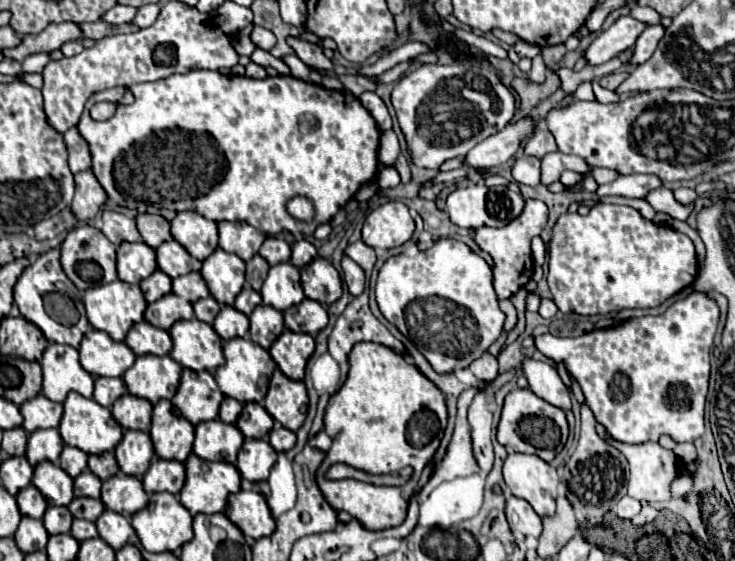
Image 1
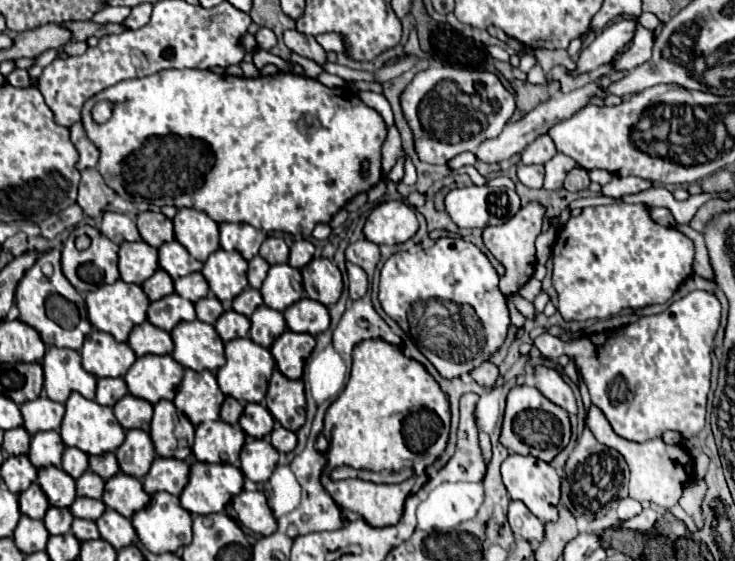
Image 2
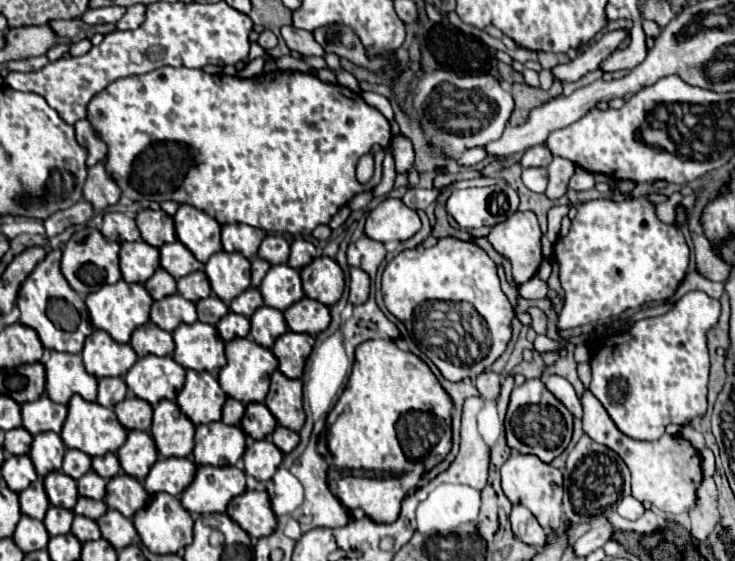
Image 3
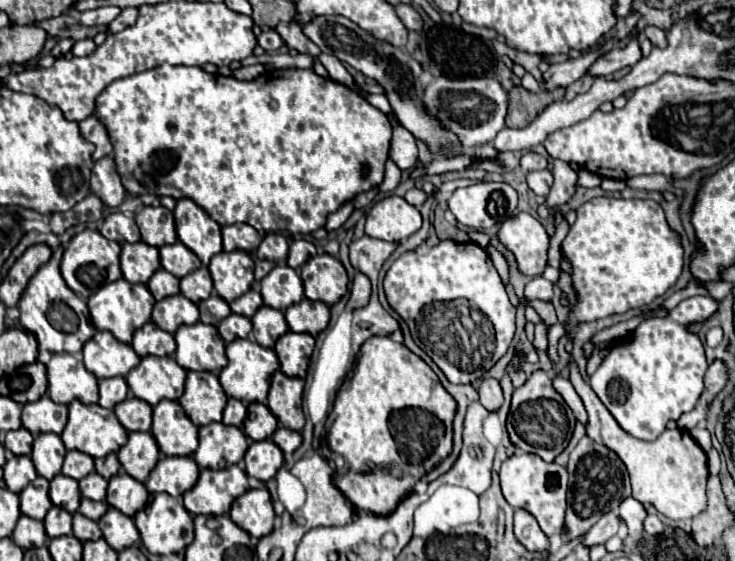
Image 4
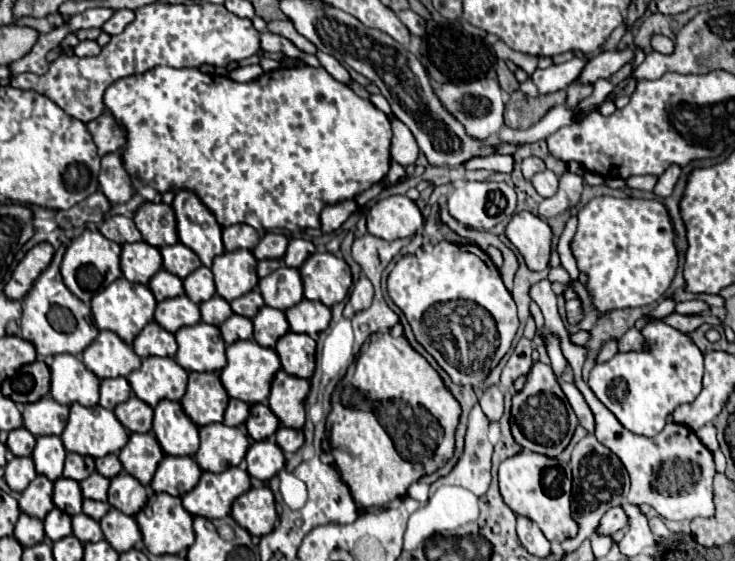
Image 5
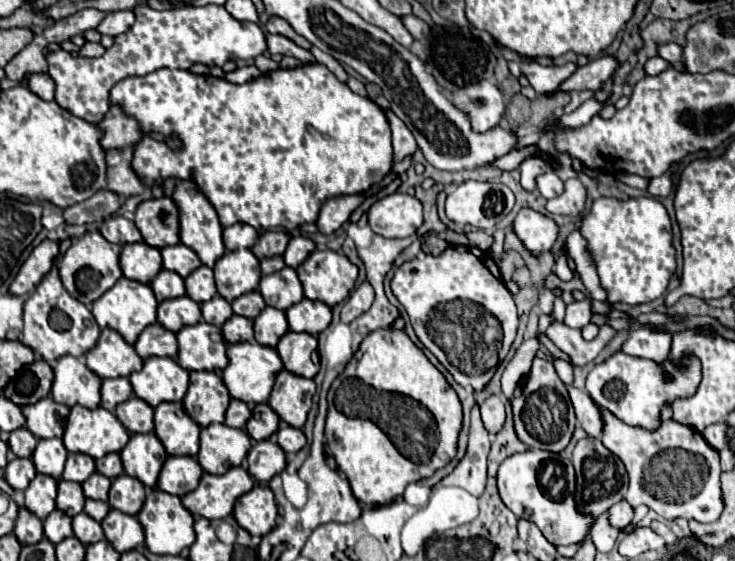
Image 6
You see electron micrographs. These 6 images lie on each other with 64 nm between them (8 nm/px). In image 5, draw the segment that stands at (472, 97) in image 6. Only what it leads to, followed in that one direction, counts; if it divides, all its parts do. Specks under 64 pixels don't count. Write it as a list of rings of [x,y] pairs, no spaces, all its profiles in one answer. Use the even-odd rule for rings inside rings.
[[[482,78],[482,80],[474,80],[474,82],[462,82],[462,84],[440,84],[438,88],[434,88],[438,100],[442,102],[442,106],[464,126],[466,134],[470,138],[476,140],[486,140],[488,136],[498,134],[498,130],[504,124],[504,100],[502,100],[502,88],[498,84],[498,80],[490,80],[490,78]]]

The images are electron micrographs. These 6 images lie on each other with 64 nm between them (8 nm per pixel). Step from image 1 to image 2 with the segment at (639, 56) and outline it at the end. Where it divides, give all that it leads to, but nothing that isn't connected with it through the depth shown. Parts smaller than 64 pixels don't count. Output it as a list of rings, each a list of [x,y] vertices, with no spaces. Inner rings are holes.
[[[638,24],[638,34],[634,36],[630,48],[622,56],[616,58],[614,68],[616,70],[632,70],[632,68],[644,64],[646,60],[650,60],[652,46],[654,46],[654,32],[646,30]]]

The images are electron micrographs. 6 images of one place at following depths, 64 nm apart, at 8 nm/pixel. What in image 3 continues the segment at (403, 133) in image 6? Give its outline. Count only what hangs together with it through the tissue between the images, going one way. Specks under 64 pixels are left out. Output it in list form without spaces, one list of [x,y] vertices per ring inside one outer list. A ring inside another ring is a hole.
[[[394,136],[392,140],[392,152],[394,152],[394,160],[396,160],[396,174],[404,174],[410,170],[410,166],[414,164],[414,150],[412,144],[406,136]]]

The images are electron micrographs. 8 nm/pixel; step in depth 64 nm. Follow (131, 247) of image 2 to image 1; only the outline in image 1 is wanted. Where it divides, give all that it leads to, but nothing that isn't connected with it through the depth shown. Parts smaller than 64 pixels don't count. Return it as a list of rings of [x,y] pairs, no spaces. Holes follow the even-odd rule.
[[[122,242],[118,246],[118,278],[128,284],[138,284],[148,278],[158,264],[154,262],[154,250],[144,242]]]

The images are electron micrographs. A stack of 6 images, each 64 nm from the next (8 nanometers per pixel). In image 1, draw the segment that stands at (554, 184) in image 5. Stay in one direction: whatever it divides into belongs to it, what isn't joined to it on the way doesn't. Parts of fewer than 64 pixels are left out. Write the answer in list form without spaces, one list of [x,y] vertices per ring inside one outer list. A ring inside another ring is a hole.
[[[520,156],[516,158],[514,166],[512,166],[512,178],[518,184],[526,184],[526,186],[538,186],[540,178],[538,178],[538,158],[534,156]]]

